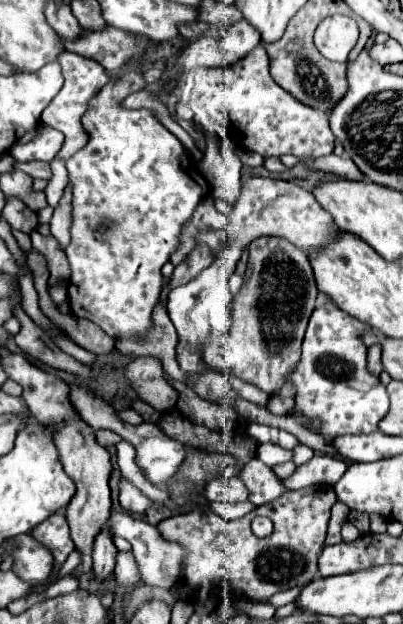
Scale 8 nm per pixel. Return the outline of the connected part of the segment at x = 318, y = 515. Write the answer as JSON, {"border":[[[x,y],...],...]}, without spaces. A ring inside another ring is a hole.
{"border":[[[311,486],[285,492],[281,498],[257,506],[253,512],[237,520],[223,520],[217,512],[211,512],[211,508],[201,508],[189,514],[167,518],[159,522],[157,528],[165,540],[177,542],[187,550],[181,584],[189,586],[191,602],[203,596],[201,584],[207,584],[211,592],[221,582],[231,586],[247,600],[263,602],[281,590],[305,586],[317,576],[317,554],[325,542],[333,504],[335,492],[331,486]],[[255,516],[267,516],[273,520],[275,530],[269,538],[259,540],[253,536],[251,520]]]}

